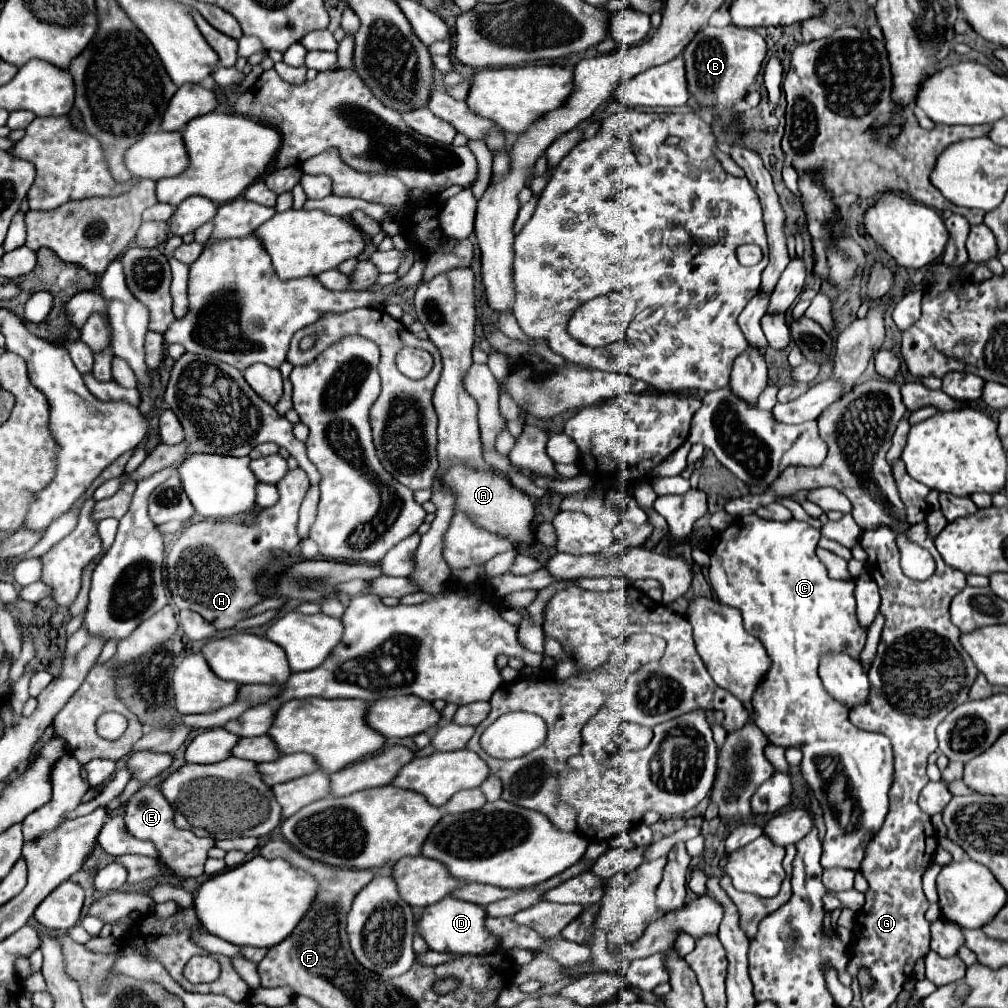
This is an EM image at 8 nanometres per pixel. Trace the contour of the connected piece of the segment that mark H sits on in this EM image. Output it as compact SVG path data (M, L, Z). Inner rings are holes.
M299 467L279 483L279 503L263 509L253 523L201 521L187 527L167 555L167 585L177 609L199 613L217 629L231 629L245 611L261 601L255 593L255 575L273 559L273 551L291 551L299 543L297 511L309 489L309 479Z

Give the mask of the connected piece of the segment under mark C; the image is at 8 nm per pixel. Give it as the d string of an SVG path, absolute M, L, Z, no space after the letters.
M755 513L745 515L735 519L723 533L717 533L709 545L709 579L719 601L741 609L745 629L763 643L771 659L771 667L751 699L755 707L755 725L771 743L781 747L799 747L803 751L801 773L819 799L827 825L821 867L857 869L863 861L867 843L873 839L887 815L887 793L893 781L893 751L885 735L855 727L849 721L849 711L845 711L845 707L841 707L841 703L825 691L817 675L821 655L835 651L859 659L867 637L867 631L859 625L855 613L855 579L841 581L827 577L823 563L815 555L819 537L819 531L803 521L793 519L789 523L781 523L765 521Z

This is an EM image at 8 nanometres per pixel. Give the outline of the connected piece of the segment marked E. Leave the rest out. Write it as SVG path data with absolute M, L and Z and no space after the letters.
M143 785L131 795L131 799L125 805L125 825L133 837L143 839L143 841L145 839L153 841L163 861L167 863L169 869L173 869L177 877L189 879L189 877L203 875L207 851L215 845L215 841L211 837L197 837L193 831L177 829L173 825L173 807L169 805L169 801L165 799L165 795L161 793L157 785Z

